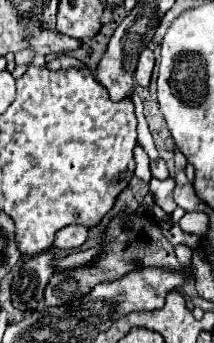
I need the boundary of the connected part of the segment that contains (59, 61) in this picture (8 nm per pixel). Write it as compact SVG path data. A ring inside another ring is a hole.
M62 54L58 58L46 63L45 66L49 70L63 70L68 68L84 67L84 64L69 55Z

